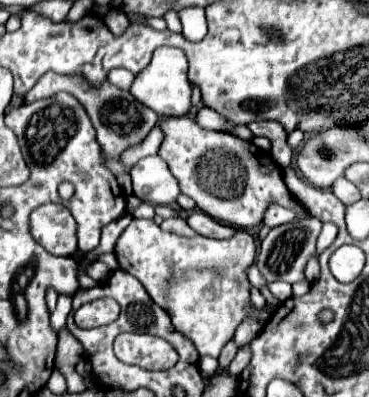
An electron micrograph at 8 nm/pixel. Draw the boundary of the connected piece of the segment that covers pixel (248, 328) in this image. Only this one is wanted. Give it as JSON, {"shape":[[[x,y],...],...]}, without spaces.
{"shape":[[[249,318],[249,320],[245,320],[245,322],[237,328],[233,342],[235,342],[237,348],[241,348],[241,346],[249,344],[259,332],[261,332],[261,324],[259,324],[255,318]]]}

